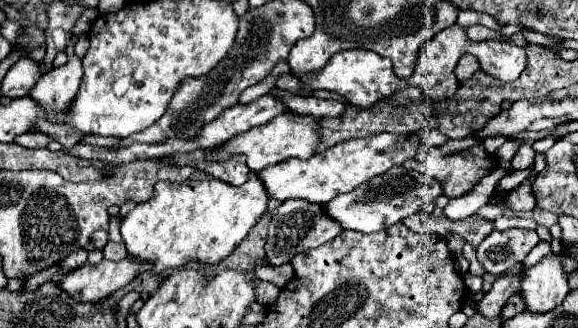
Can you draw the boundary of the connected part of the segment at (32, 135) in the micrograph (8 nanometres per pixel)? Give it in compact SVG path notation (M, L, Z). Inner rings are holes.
M28 131L28 133L22 133L22 135L18 137L18 143L20 143L22 147L32 147L32 149L46 147L48 141L50 141L50 137L44 135L44 133L40 133L40 131Z

